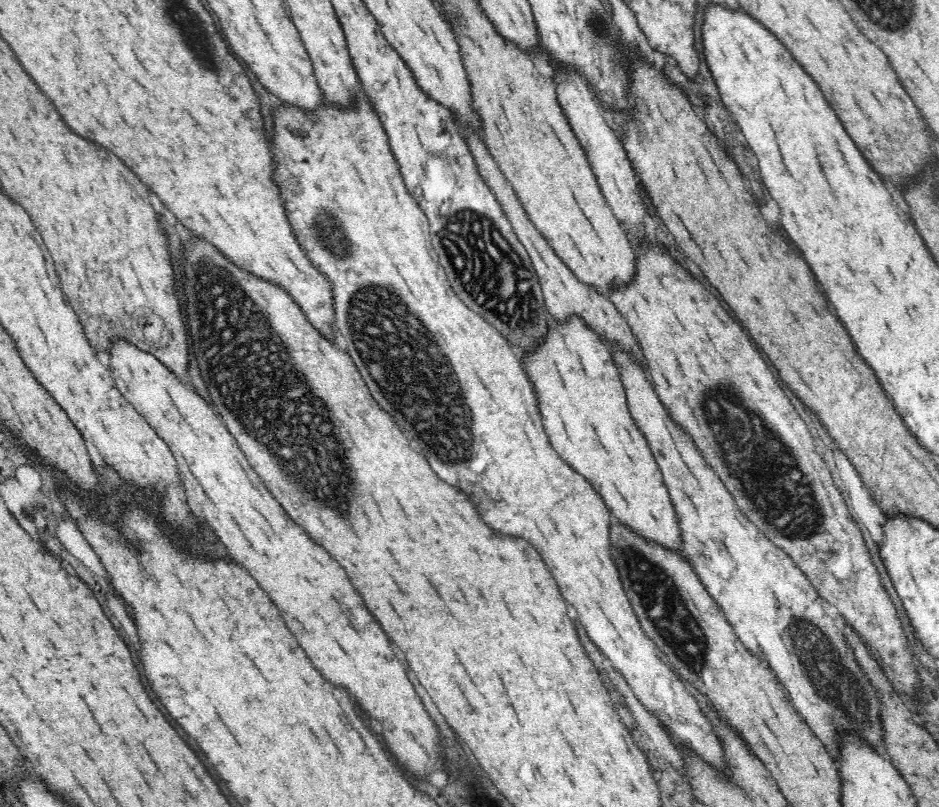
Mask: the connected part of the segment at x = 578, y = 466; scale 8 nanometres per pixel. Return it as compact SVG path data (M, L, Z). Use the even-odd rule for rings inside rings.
M579 316L570 317L566 323L558 323L557 327L549 325L547 333L538 340L540 344L532 352L524 352L522 355L526 364L525 372L533 380L532 386L538 397L538 409L545 433L560 458L567 462L572 470L587 478L592 488L603 498L613 518L642 538L661 544L668 550L683 552L682 533L676 521L674 505L652 449L644 434L641 434L634 424L609 344L594 333Z

